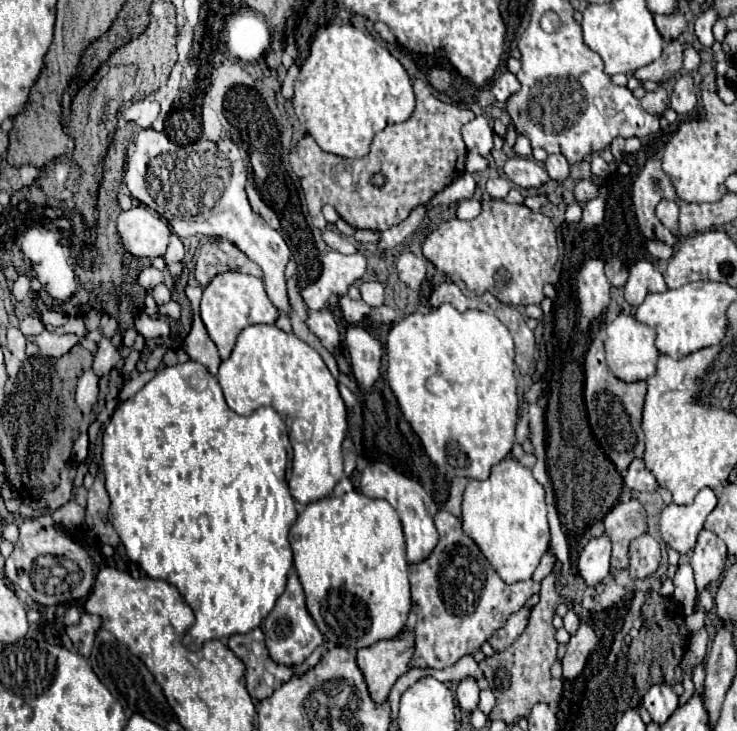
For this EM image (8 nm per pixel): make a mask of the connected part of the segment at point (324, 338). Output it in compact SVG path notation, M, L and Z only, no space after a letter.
M329 310L325 312L309 312L307 326L319 336L321 344L331 353L335 353L341 346L341 336L338 324L333 320L333 314Z

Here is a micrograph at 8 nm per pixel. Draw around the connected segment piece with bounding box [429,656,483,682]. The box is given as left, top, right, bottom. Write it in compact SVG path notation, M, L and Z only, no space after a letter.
M465 656L458 660L447 670L429 670L429 676L441 680L441 682L451 682L451 680L463 680L463 678L473 678L479 680L483 676L483 670L479 664L473 660L473 656Z

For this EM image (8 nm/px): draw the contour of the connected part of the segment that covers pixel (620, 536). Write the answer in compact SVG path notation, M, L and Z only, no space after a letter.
M631 498L625 502L617 502L615 508L605 516L605 532L609 534L613 542L613 556L611 566L615 570L627 568L629 556L629 542L633 538L639 538L647 530L647 516L639 500Z

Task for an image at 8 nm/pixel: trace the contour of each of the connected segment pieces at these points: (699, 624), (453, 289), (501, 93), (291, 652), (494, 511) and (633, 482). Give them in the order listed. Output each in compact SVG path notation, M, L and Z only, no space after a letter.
M697 606L693 614L686 617L686 627L690 633L694 633L704 626L706 614Z
M445 282L441 284L433 294L431 294L431 306L433 308L439 308L443 302L449 302L449 298L455 298L455 294L459 294L459 288L451 282Z
M505 72L501 78L497 78L497 80L493 82L491 92L493 92L493 96L497 98L497 102L503 104L503 102L507 102L509 96L513 96L519 88L521 88L521 84L519 84L519 80L515 78L515 74Z
M293 570L289 574L285 592L279 596L273 612L263 622L263 632L265 632L265 644L267 644L267 650L269 650L269 658L275 664L281 664L281 666L293 666L295 662L301 664L307 656L311 656L311 652L317 646L323 644L323 636L317 630L313 618L309 616L309 612L305 608L303 588L301 588L299 578L297 578L297 574Z
M507 456L501 464L497 464L491 470L491 476L487 480L471 480L465 488L463 494L463 528L465 534L471 536L477 546L481 548L481 552L485 554L485 558L493 564L493 568L497 570L497 574L501 576L501 580L505 580L507 584L513 582L521 582L521 580L529 580L535 572L535 568L539 566L541 556L549 550L549 522L547 522L547 502L545 502L545 488L535 480L533 470L523 466L517 458Z
M633 460L631 462L623 482L625 482L627 488L637 490L637 492L653 492L653 490L657 490L657 482L653 480L653 474L645 470L643 460Z

